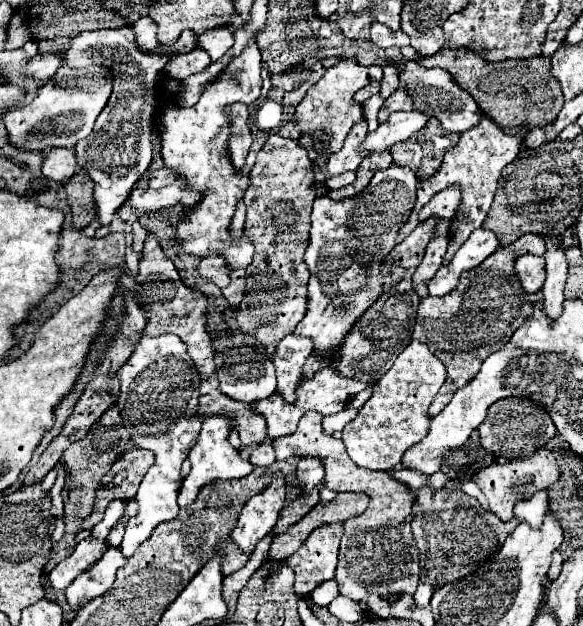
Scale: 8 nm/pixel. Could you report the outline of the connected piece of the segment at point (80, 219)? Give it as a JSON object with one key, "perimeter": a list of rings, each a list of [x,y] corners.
{"perimeter":[[[78,171],[68,179],[68,183],[64,183],[64,191],[68,197],[68,205],[72,209],[72,227],[74,229],[86,227],[96,217],[92,179],[88,177],[86,171]]]}

